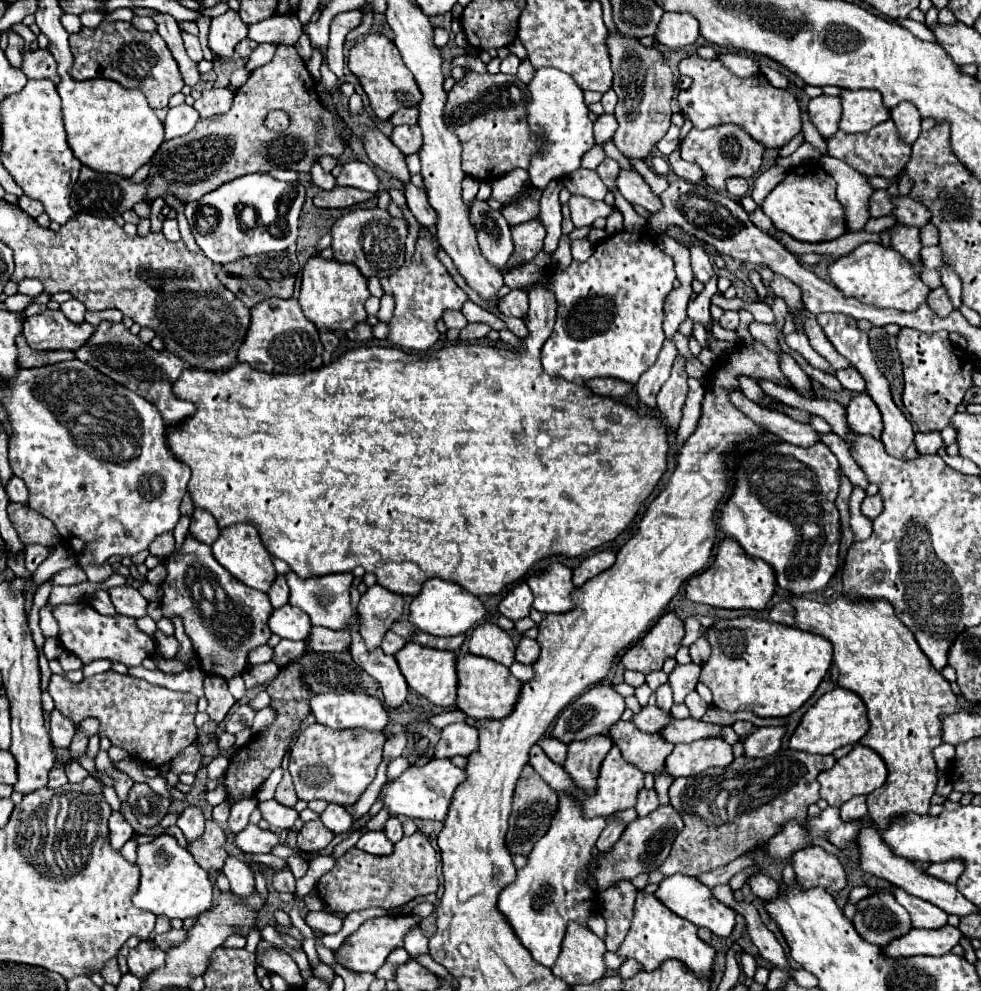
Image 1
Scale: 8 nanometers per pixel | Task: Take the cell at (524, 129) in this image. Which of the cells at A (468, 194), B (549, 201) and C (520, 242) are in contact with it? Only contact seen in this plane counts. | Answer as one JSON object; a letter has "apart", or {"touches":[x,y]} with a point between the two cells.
{"A":{"touches":[473,177]},"B":"apart","C":"apart"}

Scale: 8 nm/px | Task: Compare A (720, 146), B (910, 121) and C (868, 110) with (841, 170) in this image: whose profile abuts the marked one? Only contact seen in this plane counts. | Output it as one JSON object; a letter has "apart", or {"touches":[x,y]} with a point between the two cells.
{"A":"apart","B":"apart","C":"apart"}

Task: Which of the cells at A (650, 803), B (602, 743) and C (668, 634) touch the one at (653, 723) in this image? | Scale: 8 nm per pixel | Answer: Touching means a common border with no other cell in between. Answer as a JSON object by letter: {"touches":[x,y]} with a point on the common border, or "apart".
{"A":"apart","B":"apart","C":"apart"}

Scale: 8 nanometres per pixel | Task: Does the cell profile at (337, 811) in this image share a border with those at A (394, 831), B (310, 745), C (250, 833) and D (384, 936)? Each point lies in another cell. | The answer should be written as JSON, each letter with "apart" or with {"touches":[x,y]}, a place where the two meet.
{"A":"apart","B":{"touches":[336,803]},"C":"apart","D":"apart"}

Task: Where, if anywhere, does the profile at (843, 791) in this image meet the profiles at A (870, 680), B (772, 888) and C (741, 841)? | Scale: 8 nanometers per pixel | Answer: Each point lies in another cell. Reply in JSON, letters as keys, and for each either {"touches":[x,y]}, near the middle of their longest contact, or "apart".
{"A":{"touches":[881,759]},"B":"apart","C":{"touches":[819,774]}}

